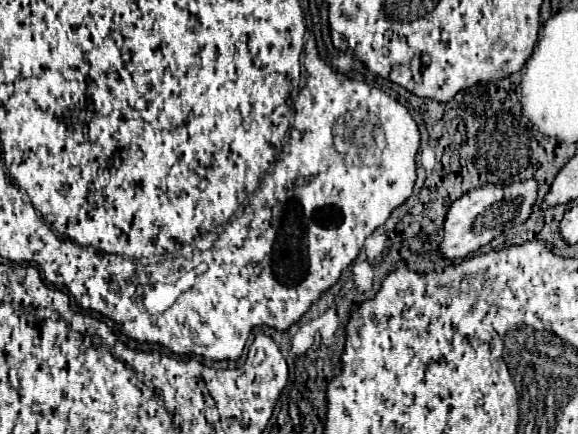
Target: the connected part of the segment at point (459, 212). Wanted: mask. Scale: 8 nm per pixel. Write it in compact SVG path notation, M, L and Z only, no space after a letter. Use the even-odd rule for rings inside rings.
M518 181L506 187L484 185L464 193L458 201L454 201L444 217L440 229L440 243L438 253L444 259L464 259L470 253L478 251L482 245L490 243L496 235L504 233L506 229L520 225L528 219L532 205L536 201L536 181Z

